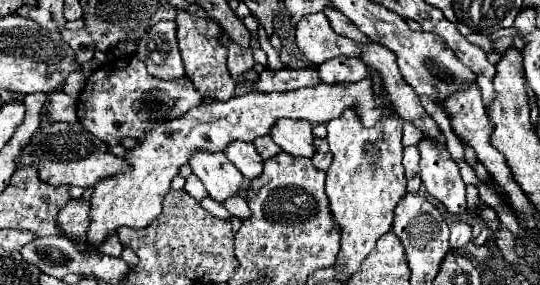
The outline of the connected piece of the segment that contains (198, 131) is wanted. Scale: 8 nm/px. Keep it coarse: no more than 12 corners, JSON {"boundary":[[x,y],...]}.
{"boundary":[[369,78],[291,92],[247,92],[155,126],[131,172],[95,184],[87,252],[161,214],[193,148],[269,134],[355,110],[393,114]]}

